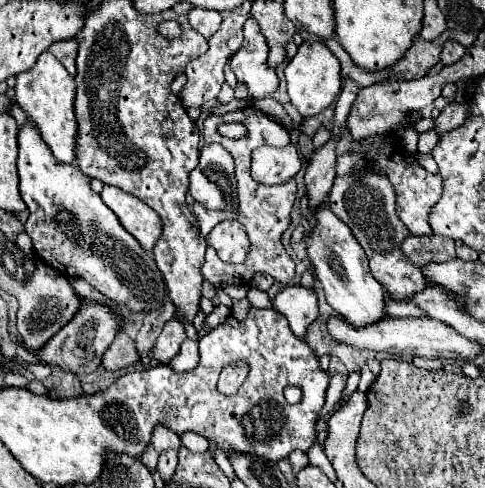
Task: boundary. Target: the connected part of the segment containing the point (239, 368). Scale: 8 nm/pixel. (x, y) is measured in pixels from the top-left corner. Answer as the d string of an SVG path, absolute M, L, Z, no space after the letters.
M239 363L239 365L229 365L221 371L221 377L219 377L219 383L217 383L217 389L219 393L223 395L233 396L239 387L243 385L245 377L249 373L249 367L245 363Z

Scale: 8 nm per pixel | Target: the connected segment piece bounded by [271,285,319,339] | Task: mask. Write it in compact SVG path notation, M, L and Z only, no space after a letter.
M285 287L281 293L277 293L275 299L271 299L271 305L277 313L283 313L283 317L289 321L289 327L297 337L305 337L307 327L317 319L317 297L313 289L305 287Z

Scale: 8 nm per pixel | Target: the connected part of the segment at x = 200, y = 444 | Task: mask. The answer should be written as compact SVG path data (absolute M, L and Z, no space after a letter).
M181 433L179 435L181 437L181 443L187 447L187 449L191 449L191 451L207 451L209 449L209 443L207 443L207 439L205 437L201 437L201 435L197 435L197 433Z

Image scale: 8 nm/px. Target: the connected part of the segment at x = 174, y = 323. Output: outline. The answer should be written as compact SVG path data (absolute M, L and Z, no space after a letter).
M177 317L169 319L165 323L165 327L163 327L163 331L161 331L155 347L151 349L149 357L155 359L155 361L159 361L159 363L169 363L179 353L179 347L185 341L185 337L187 335L185 335L183 323Z

